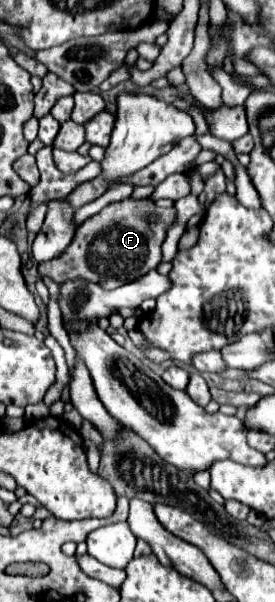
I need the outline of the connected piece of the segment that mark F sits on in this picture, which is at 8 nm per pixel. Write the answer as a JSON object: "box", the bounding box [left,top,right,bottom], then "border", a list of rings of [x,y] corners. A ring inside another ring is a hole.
{"box":[37,198,177,290],"border":[[[125,198],[121,202],[113,202],[77,228],[75,240],[71,240],[63,256],[37,264],[37,270],[41,276],[47,276],[57,284],[71,278],[85,278],[103,286],[105,290],[113,290],[131,280],[137,280],[139,276],[145,276],[149,270],[153,270],[161,262],[161,244],[167,236],[167,230],[175,224],[175,218],[177,218],[175,208],[159,208],[151,198],[145,198],[145,200]],[[147,216],[159,216],[159,220],[151,224]],[[101,240],[103,244],[105,242],[109,244],[107,248],[109,248],[109,254],[113,256],[109,262],[107,262],[109,256],[105,256],[105,250],[99,248]]]}

